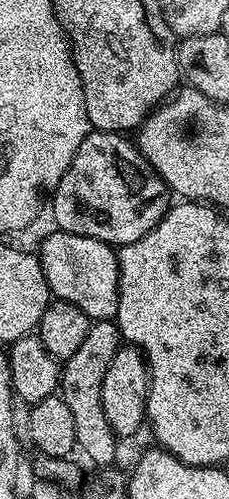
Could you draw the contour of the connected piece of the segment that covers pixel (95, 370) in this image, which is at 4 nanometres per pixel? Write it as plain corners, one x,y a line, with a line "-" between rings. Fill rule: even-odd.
116,320
92,322
87,339
83,339
71,359
64,361
59,386
59,395
75,418
77,449
85,452
95,464
108,467
114,464
118,438
115,431
111,431
111,423
107,423
107,414
103,411
103,378
107,375
107,367
111,367
111,359
115,359
122,344

